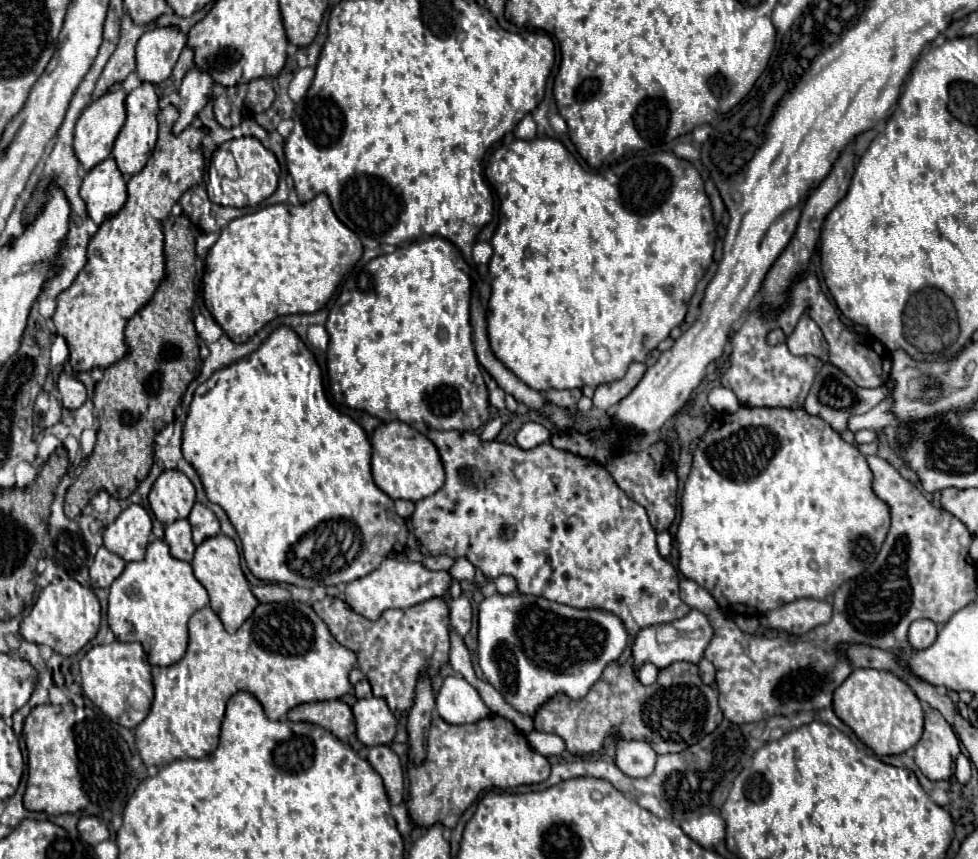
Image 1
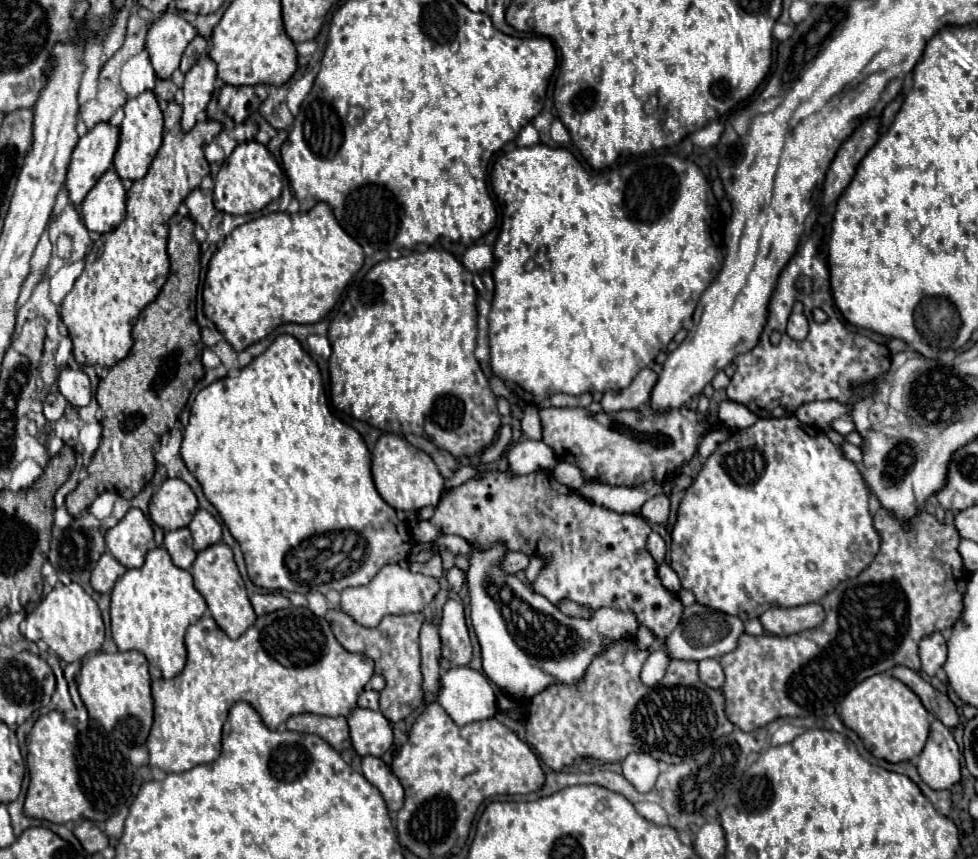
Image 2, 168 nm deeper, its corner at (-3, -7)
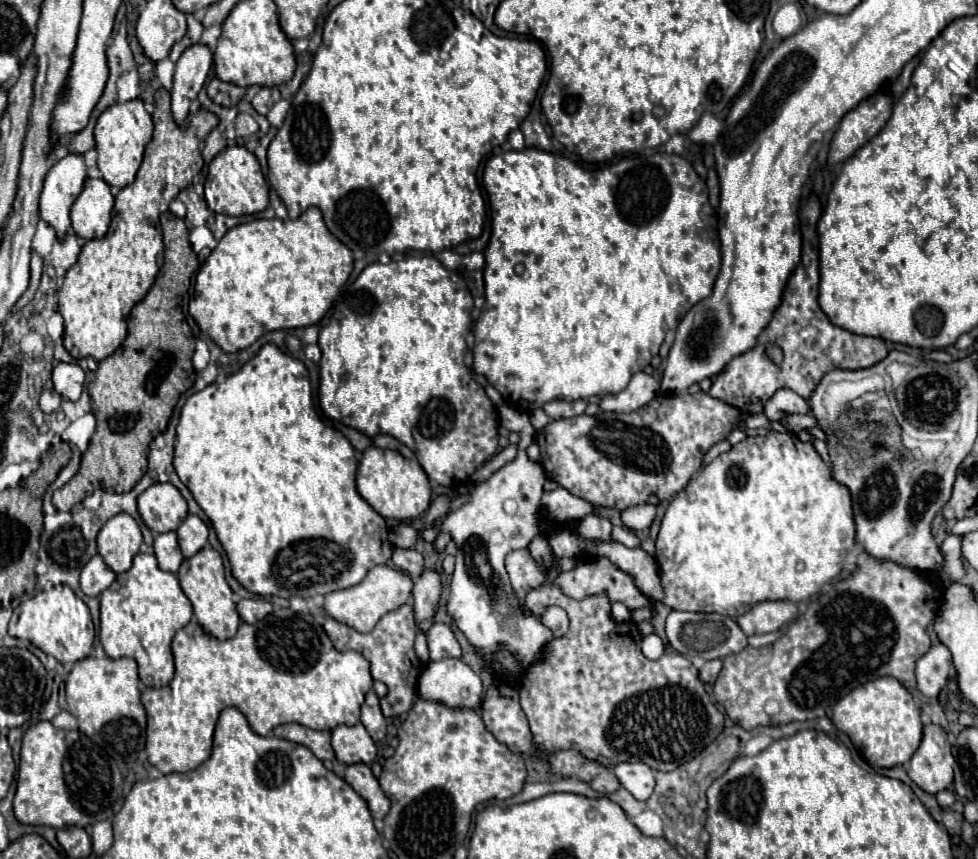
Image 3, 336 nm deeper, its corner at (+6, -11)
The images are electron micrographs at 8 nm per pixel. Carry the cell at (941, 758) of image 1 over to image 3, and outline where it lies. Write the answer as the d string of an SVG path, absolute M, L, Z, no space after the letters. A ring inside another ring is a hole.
M936 724L924 726L920 748L914 752L908 768L912 782L928 794L946 790L954 780L952 766L954 758L946 740L946 732Z

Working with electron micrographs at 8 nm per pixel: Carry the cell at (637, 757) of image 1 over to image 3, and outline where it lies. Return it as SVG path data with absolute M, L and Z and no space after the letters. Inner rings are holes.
M642 762L636 764L618 764L614 766L614 774L618 782L636 798L636 800L648 800L654 790L654 772Z

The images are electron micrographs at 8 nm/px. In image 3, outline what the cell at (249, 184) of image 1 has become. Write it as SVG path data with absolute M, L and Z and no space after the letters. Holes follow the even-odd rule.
M232 146L222 150L210 164L210 172L204 184L204 200L216 214L244 216L262 212L268 206L268 184L262 176L258 158L244 146Z

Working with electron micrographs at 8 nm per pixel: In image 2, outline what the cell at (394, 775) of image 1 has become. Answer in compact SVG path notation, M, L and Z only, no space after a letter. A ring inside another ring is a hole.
M365 756L361 770L363 770L363 776L381 792L393 816L403 806L403 786L395 778L395 774L381 758L375 758L375 756Z

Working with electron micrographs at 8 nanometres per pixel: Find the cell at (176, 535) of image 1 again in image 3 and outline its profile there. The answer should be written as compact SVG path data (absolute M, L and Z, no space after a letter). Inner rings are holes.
M166 532L158 534L154 538L154 554L158 558L158 566L166 572L178 572L184 556L178 548L178 538L176 532Z

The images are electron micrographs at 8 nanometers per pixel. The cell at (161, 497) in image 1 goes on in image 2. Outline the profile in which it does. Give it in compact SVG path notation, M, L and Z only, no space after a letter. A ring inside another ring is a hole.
M167 478L149 502L149 516L163 530L177 530L191 522L197 508L191 488L179 478Z

